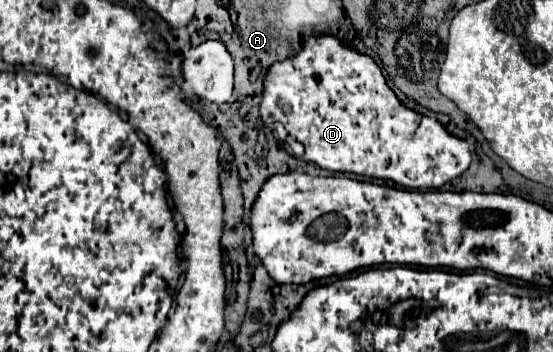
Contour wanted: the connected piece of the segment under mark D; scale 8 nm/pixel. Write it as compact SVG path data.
M330 34L312 36L296 58L276 62L270 68L264 80L260 114L264 124L284 124L284 128L304 144L304 160L330 172L352 172L392 180L404 188L440 188L448 180L460 176L472 162L470 148L464 140L450 136L434 118L404 108L388 88L382 70L374 60Z

